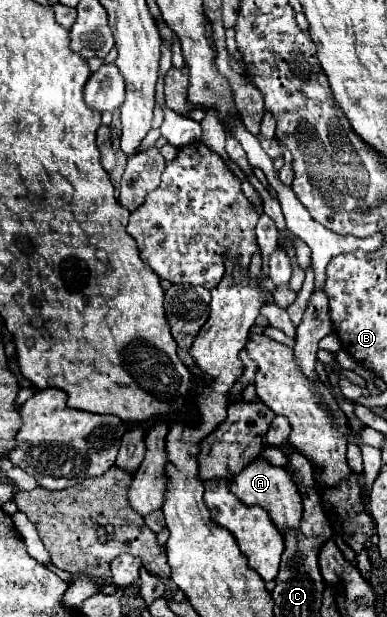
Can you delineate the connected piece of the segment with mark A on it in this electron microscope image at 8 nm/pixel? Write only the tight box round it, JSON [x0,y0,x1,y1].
[231,458,303,532]

